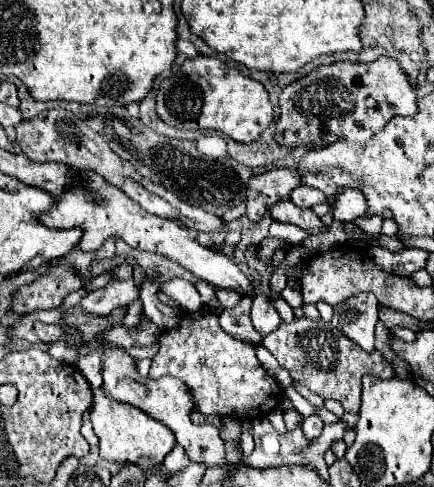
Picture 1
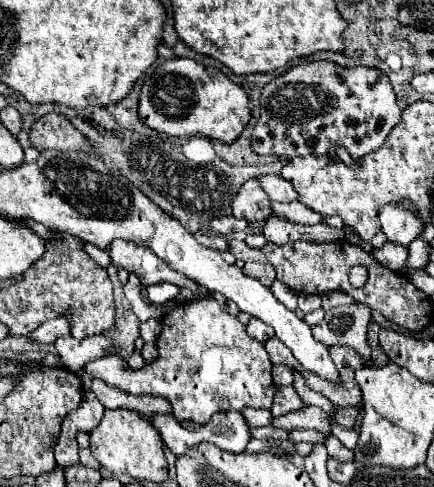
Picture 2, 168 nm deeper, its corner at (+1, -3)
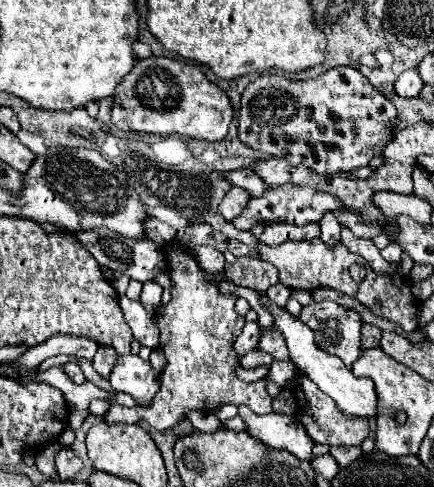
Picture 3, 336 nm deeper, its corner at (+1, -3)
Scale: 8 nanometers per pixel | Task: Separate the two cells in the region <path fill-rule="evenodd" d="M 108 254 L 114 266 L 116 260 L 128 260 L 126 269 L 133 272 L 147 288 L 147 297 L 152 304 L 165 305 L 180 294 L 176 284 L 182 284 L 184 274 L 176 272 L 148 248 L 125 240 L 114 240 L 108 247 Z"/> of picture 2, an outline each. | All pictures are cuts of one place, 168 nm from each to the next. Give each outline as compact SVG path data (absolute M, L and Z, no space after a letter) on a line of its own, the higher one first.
M114 240L114 243L108 247L108 254L114 266L116 266L116 260L128 260L126 269L133 272L146 288L164 282L182 284L184 274L176 272L146 247L137 246L125 240Z
M169 282L147 286L147 291L148 299L155 305L165 305L166 302L174 301L180 294L179 286Z

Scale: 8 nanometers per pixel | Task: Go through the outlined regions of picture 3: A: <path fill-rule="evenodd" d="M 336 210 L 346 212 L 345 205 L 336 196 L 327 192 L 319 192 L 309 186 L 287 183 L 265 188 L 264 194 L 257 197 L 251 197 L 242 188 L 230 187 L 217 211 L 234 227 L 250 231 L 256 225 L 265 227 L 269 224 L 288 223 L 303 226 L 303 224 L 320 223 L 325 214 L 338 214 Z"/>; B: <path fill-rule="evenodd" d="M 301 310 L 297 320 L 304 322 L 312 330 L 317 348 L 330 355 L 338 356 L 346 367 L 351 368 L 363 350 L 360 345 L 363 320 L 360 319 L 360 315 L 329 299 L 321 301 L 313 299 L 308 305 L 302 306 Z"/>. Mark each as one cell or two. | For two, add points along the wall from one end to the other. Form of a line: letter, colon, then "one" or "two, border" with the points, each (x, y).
A: two, border (251, 197), (247, 200), (240, 213), (230, 222)
B: one

